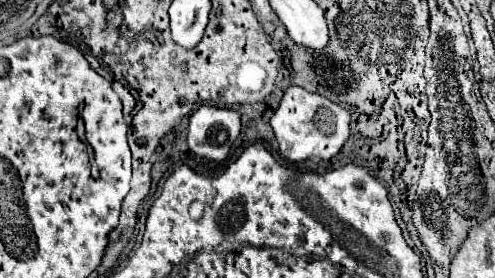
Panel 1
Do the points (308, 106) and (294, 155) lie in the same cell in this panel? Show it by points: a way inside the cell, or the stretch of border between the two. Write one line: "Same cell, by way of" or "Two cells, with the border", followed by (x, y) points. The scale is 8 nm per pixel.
Same cell, by way of (296, 125), (302, 135)

